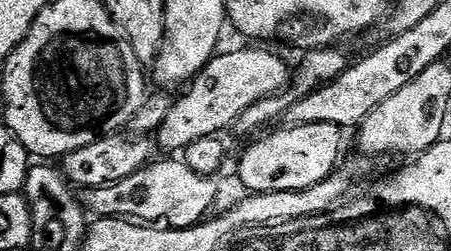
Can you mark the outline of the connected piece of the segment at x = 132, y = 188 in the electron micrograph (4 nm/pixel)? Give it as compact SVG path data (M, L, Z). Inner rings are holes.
M154 159L120 182L86 191L84 207L97 218L110 216L167 228L192 228L202 223L210 215L209 207L217 200L218 181L212 176L195 175L184 159L165 159L169 160Z

